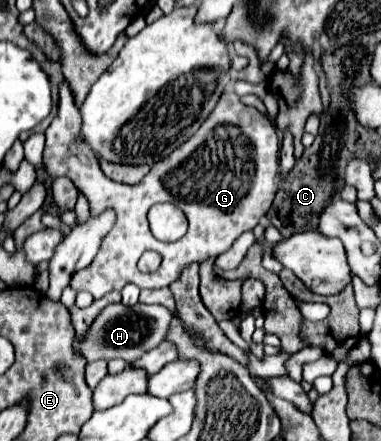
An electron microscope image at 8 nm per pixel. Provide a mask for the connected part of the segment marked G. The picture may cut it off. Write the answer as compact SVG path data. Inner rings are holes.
M61 81L59 111L45 131L45 173L51 179L69 177L77 191L87 197L91 215L103 213L105 209L113 209L117 215L115 227L103 237L91 267L77 271L71 277L71 287L75 291L89 291L95 299L101 299L109 291L121 291L127 283L135 283L139 289L169 287L187 265L203 263L225 253L241 233L251 231L259 219L267 215L275 199L279 167L277 129L267 115L259 113L255 107L243 105L233 89L225 89L199 131L169 157L157 161L137 185L123 185L105 177L95 153L91 153L87 145L81 145L79 129L79 107L75 105L67 81ZM157 201L179 205L187 215L189 231L185 239L161 243L153 237L147 223L147 211ZM145 251L157 251L163 257L161 267L151 275L137 271L137 261Z

